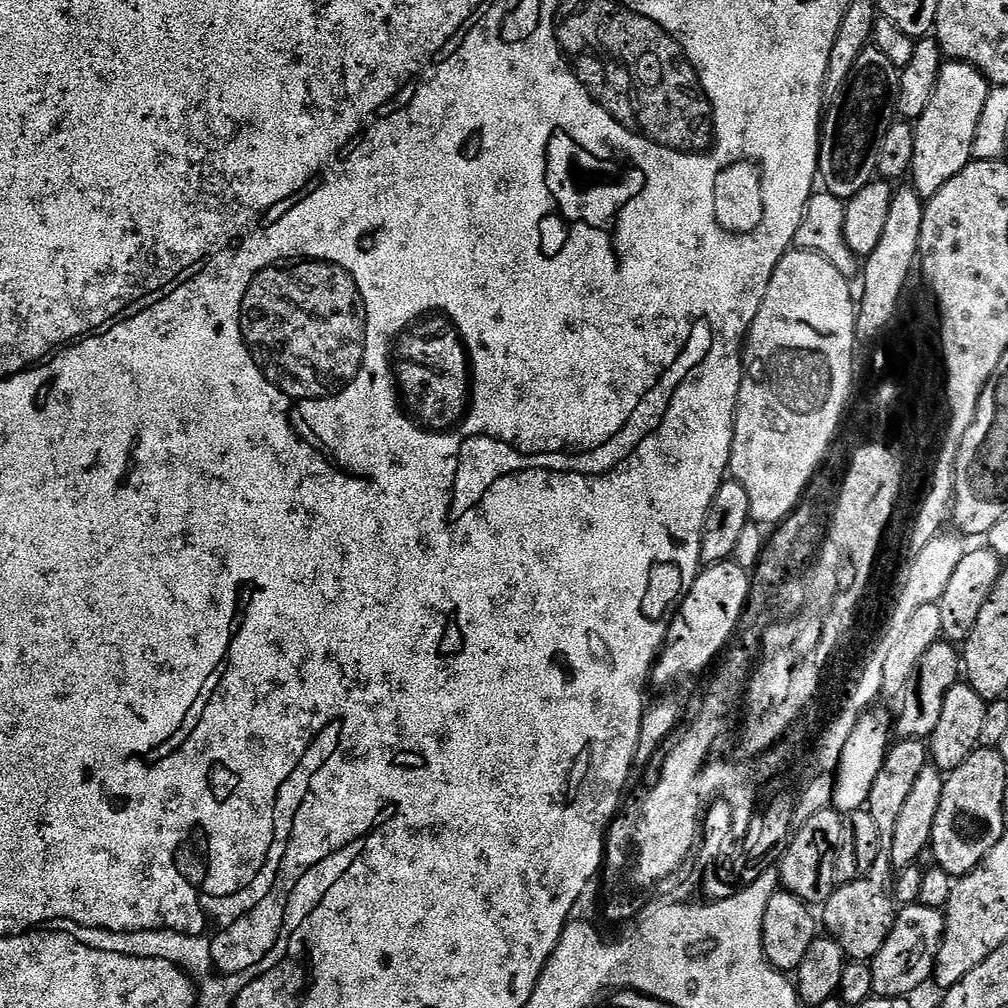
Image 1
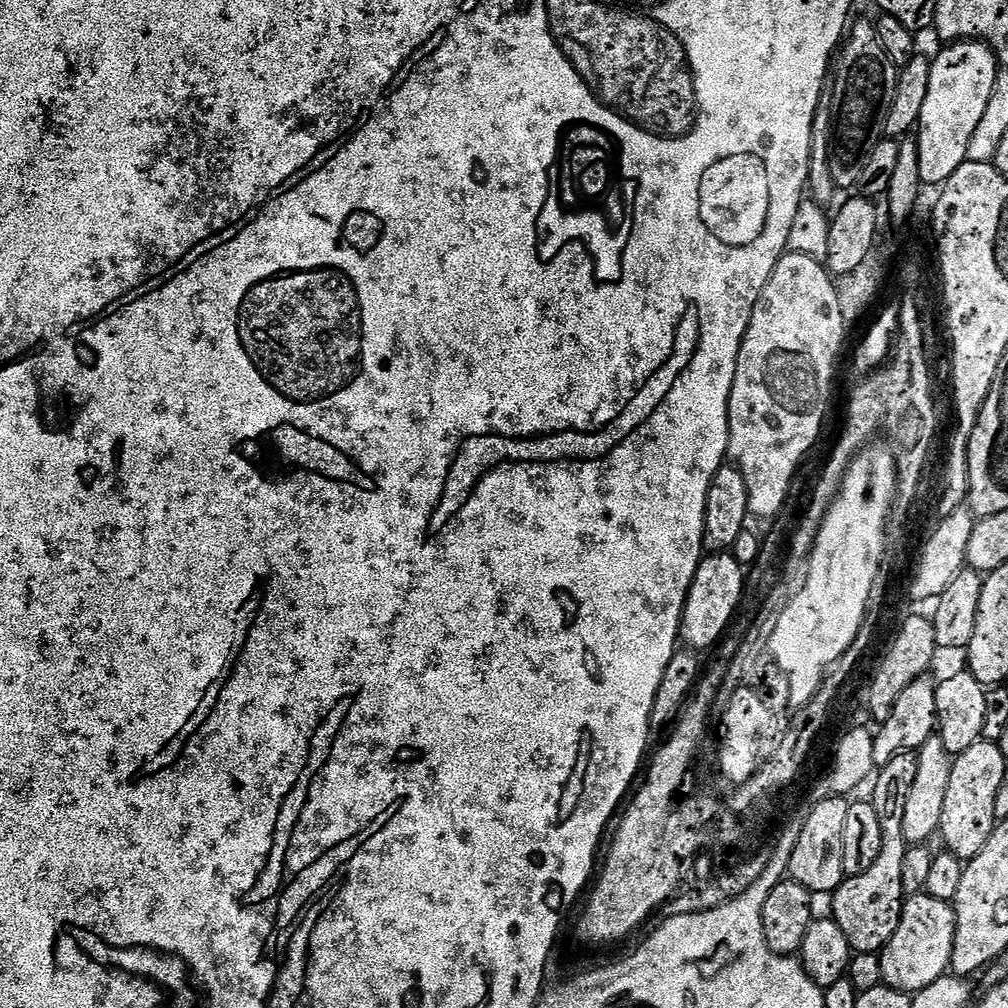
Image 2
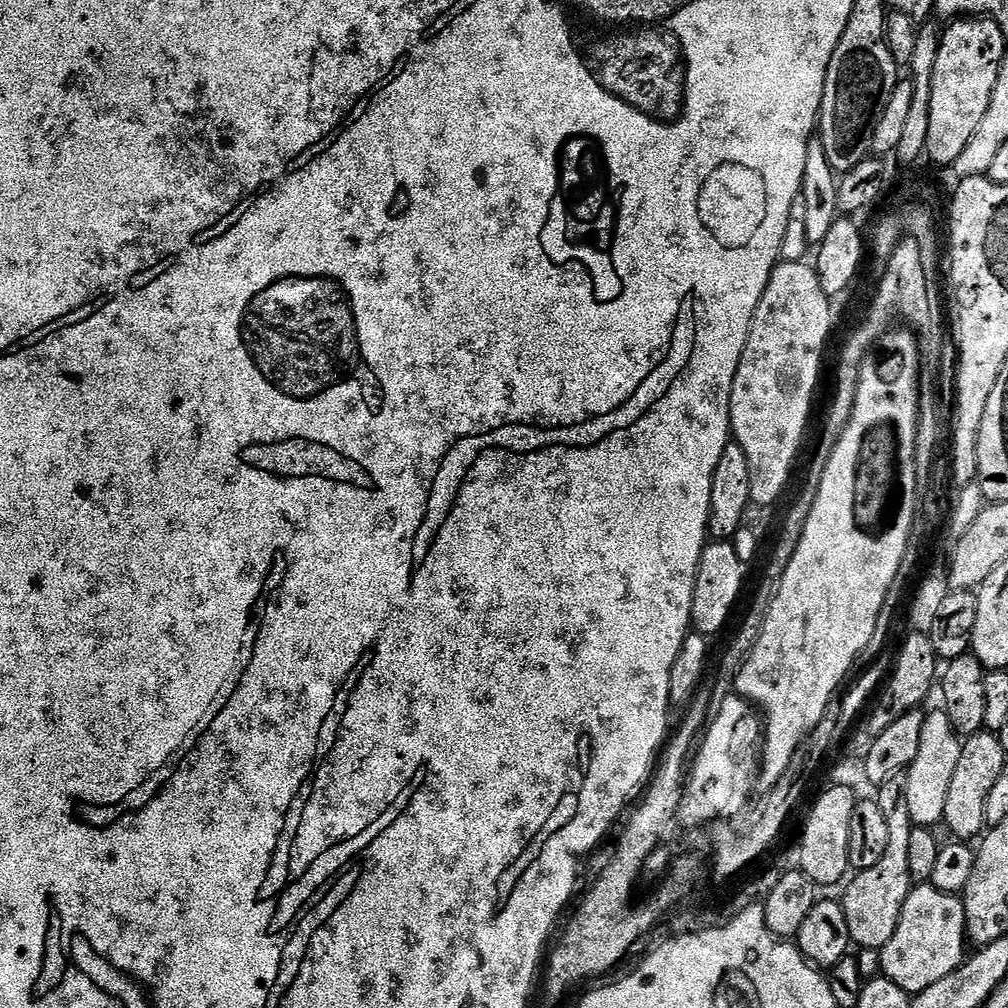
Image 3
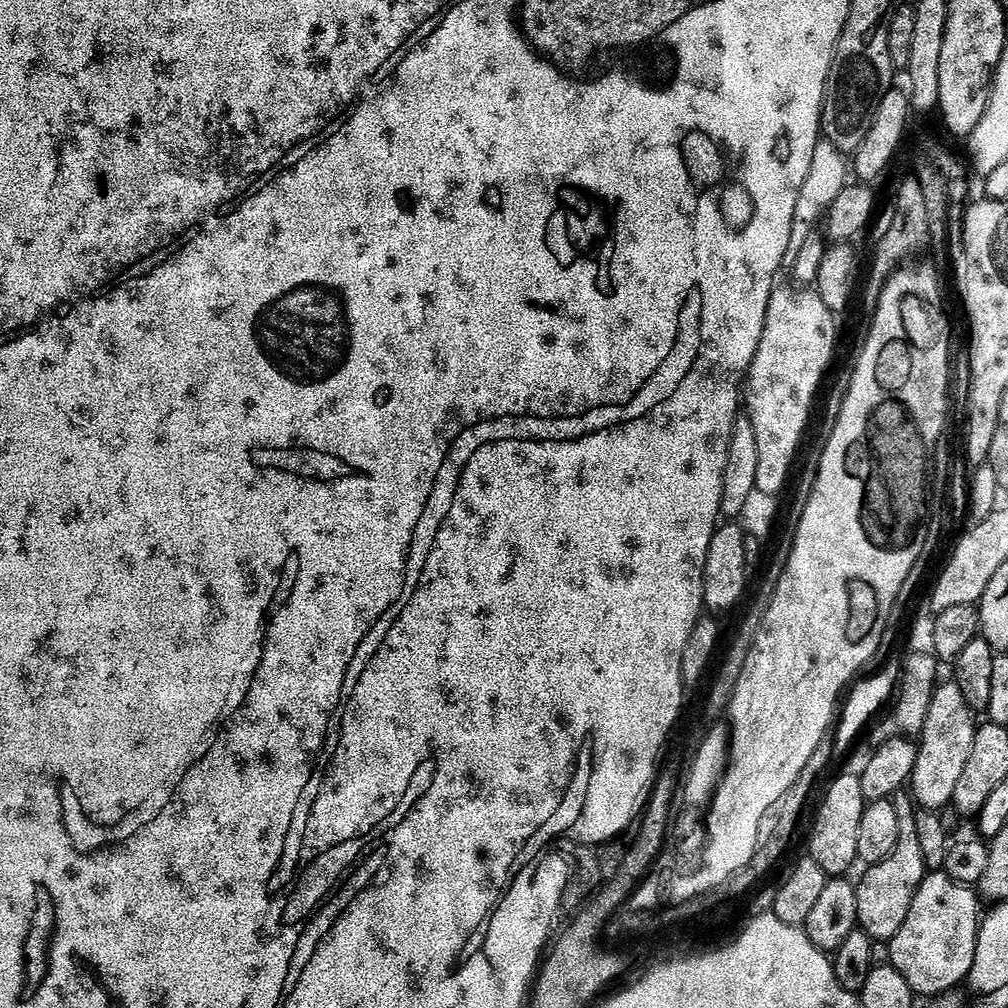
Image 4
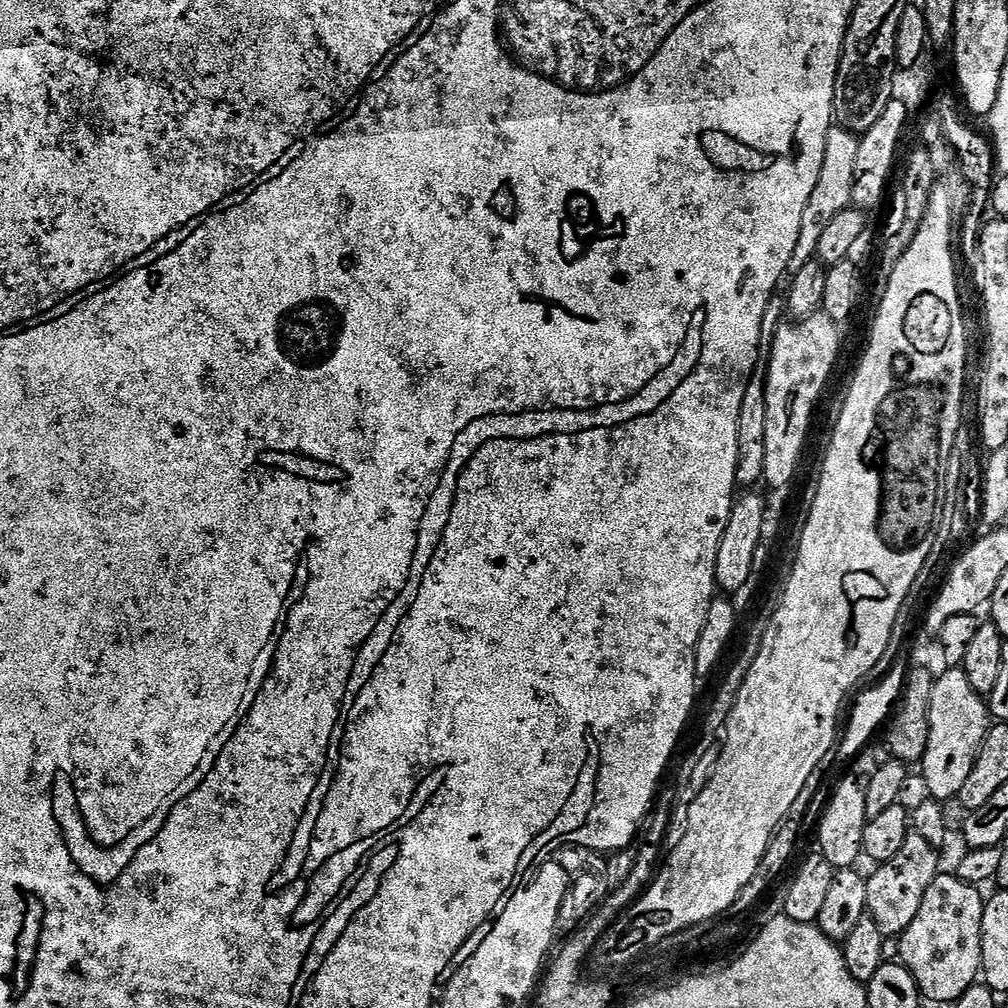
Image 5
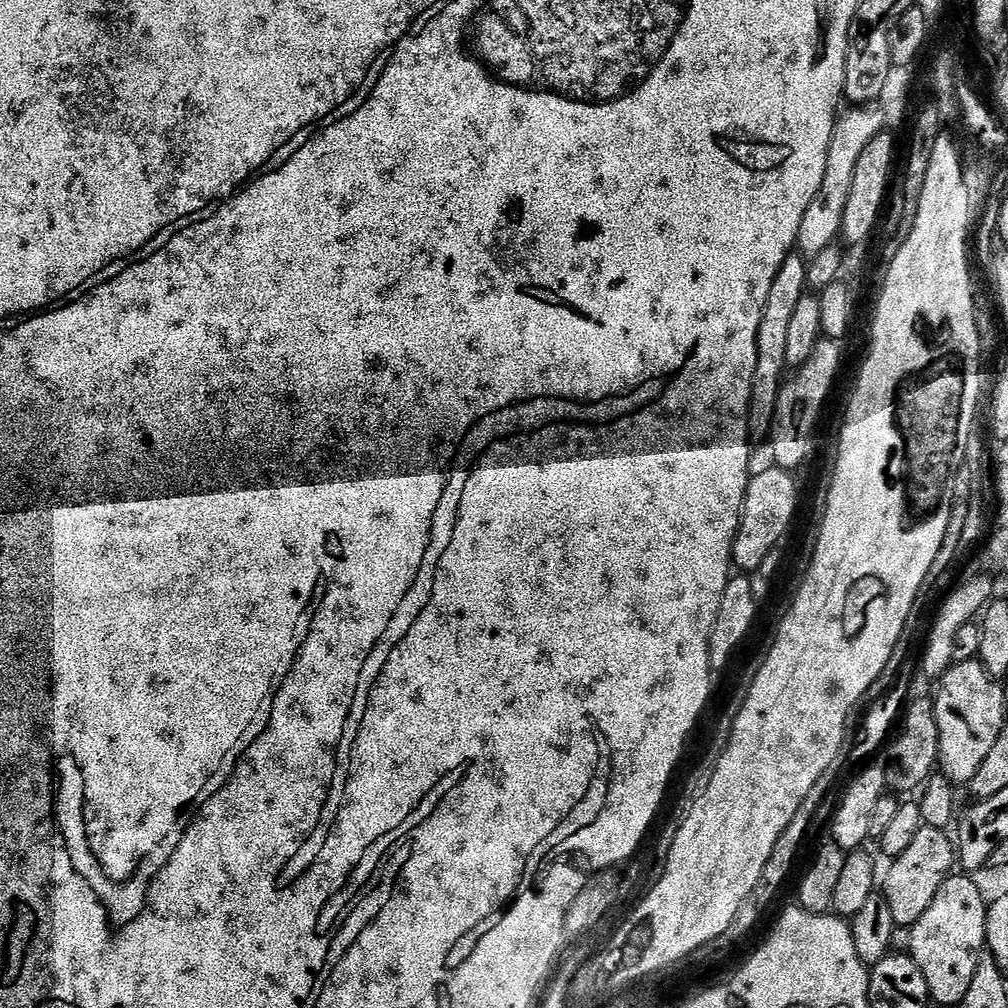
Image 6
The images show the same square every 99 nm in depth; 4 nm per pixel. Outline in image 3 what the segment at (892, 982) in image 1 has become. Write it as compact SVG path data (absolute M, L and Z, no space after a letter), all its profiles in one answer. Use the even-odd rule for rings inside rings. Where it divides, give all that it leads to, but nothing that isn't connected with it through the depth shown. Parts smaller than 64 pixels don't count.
M930 882L917 884L902 906L894 938L890 938L890 942L880 949L883 979L894 982L894 986L902 986L902 990L909 994L919 994L962 967L966 959L964 944L967 940L963 899L936 889Z

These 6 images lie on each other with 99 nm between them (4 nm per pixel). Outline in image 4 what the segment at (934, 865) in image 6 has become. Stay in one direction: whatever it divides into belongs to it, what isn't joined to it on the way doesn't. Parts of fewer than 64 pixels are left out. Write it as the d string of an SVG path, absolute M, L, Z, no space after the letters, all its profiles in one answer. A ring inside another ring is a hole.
M901 790L891 799L895 813L898 814L898 846L890 858L871 865L868 872L856 884L858 894L859 931L874 940L892 940L898 930L902 930L902 922L906 922L906 914L910 914L910 906L914 902L914 894L926 875L922 862L922 845L918 842L918 826L916 825L917 805L911 791Z

